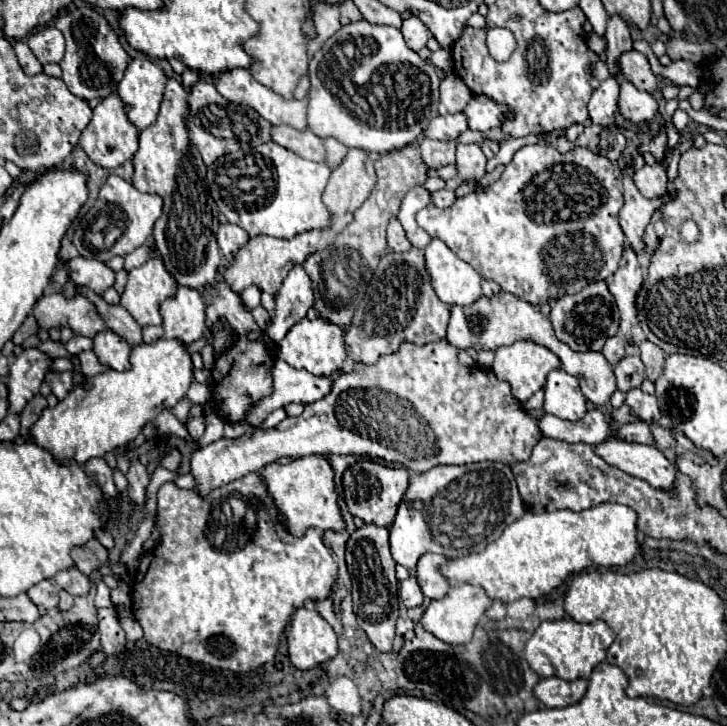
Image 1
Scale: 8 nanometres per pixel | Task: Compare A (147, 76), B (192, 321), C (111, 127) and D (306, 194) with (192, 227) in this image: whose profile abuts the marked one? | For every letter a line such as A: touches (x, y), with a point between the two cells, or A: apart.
A: touches (159, 108)
B: touches (190, 288)
C: touches (137, 146)
D: touches (210, 192)

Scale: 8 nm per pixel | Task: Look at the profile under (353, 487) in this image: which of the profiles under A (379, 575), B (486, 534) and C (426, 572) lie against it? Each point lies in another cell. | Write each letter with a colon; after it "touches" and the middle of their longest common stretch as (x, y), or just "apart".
A: touches (377, 525)
B: touches (400, 501)
C: apart

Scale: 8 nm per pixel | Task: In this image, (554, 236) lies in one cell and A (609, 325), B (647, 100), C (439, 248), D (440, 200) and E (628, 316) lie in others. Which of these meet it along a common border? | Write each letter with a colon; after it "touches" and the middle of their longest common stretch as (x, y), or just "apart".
A: touches (579, 291)
B: apart
C: touches (458, 256)
D: touches (444, 207)
E: touches (618, 262)

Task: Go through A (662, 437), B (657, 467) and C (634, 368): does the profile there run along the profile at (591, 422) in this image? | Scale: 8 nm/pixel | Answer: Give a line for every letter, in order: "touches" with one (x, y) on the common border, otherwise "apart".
A: apart
B: touches (607, 435)
C: apart

